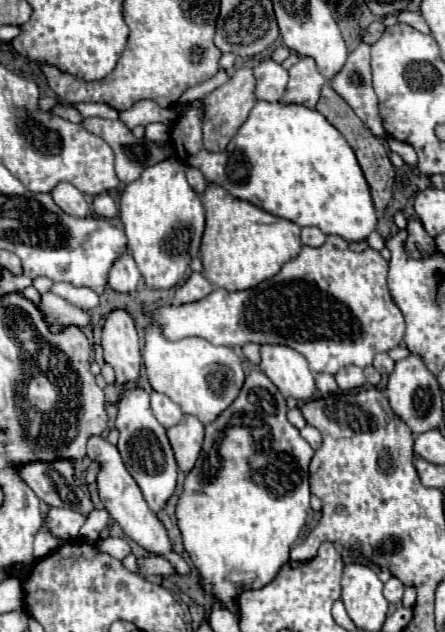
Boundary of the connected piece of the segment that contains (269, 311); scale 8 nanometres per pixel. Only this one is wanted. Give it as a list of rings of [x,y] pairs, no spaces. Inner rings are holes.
[[[328,235],[322,247],[302,247],[300,255],[288,261],[270,281],[262,281],[252,289],[234,293],[228,293],[226,289],[214,289],[208,297],[196,303],[186,303],[180,307],[158,307],[152,311],[152,317],[154,323],[160,325],[162,335],[170,341],[196,335],[214,345],[228,347],[244,347],[246,343],[286,345],[308,359],[310,371],[314,375],[336,375],[336,371],[346,365],[358,365],[364,369],[372,365],[376,353],[386,353],[402,343],[404,317],[390,297],[390,291],[386,287],[386,275],[388,261],[384,261],[378,251],[366,249],[362,253],[354,253],[348,249],[348,243],[342,237]]]

